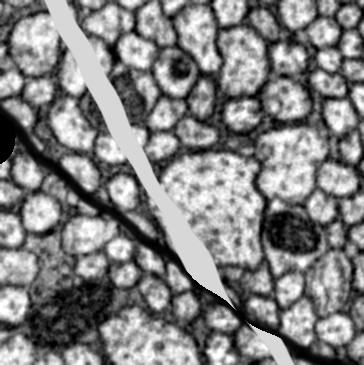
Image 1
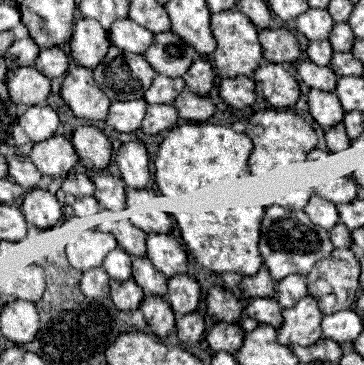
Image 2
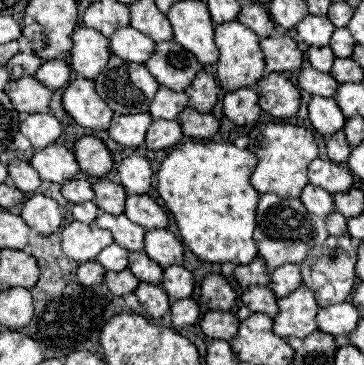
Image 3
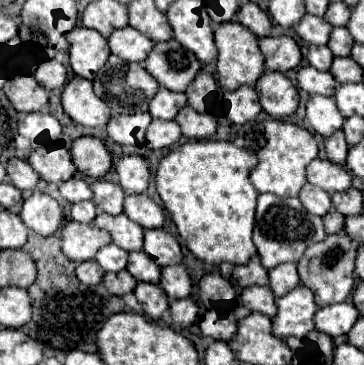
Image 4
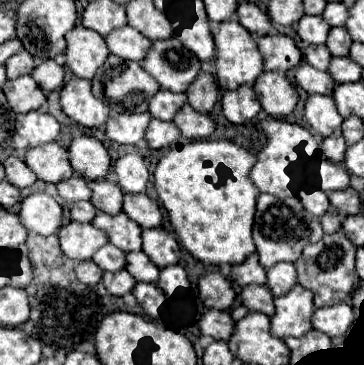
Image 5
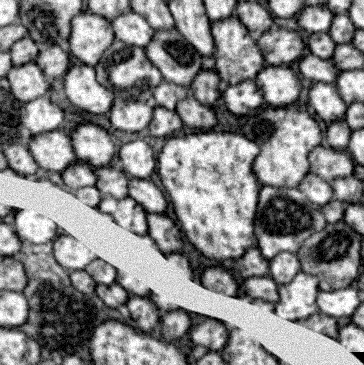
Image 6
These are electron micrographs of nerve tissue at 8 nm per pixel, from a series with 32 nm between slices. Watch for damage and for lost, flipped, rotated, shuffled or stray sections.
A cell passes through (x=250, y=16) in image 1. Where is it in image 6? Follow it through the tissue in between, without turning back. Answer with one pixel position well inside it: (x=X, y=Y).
(x=253, y=15)

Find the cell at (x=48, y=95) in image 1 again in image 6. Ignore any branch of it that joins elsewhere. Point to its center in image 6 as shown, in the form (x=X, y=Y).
(x=54, y=62)

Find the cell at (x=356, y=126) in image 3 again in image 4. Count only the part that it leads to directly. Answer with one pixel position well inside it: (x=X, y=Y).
(x=355, y=129)

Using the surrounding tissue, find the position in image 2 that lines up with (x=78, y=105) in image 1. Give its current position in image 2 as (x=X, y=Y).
(x=93, y=75)

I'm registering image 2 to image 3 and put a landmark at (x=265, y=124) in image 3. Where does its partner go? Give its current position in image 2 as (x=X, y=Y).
(x=261, y=110)

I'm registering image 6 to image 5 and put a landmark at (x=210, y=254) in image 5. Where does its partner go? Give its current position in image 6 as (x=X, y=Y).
(x=213, y=248)

